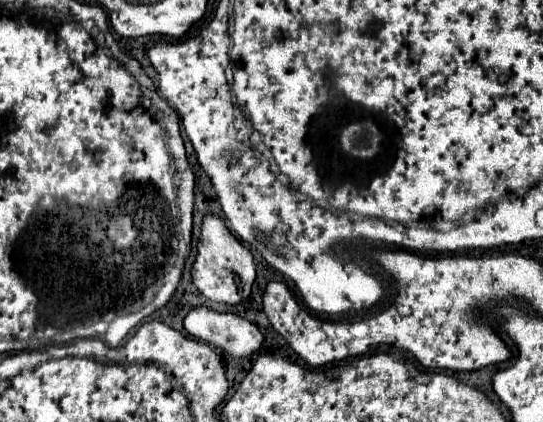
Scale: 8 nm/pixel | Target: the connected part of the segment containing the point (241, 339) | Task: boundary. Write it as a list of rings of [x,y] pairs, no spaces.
[[[208,307],[192,309],[184,319],[184,329],[188,331],[190,337],[194,337],[202,343],[208,343],[212,347],[218,347],[236,359],[250,357],[252,353],[256,353],[262,347],[262,341],[264,341],[258,327],[254,323],[250,323],[248,319],[244,319],[236,313],[218,313],[218,311],[212,311]]]

